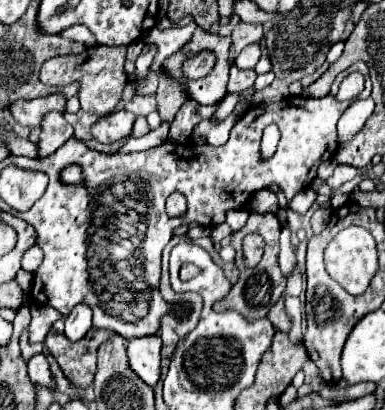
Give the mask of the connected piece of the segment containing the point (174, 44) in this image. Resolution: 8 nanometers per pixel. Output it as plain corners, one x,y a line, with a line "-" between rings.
190,24
182,30
166,30
166,32
160,32
158,28
152,28
148,34
144,34
142,36
144,42
152,42
152,44
158,46
158,54
156,54
151,64
151,71
160,70
163,61
170,57
172,52
178,52
190,40
190,36
196,28
198,28
196,24

